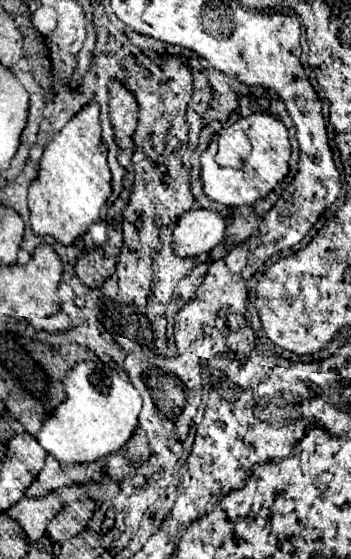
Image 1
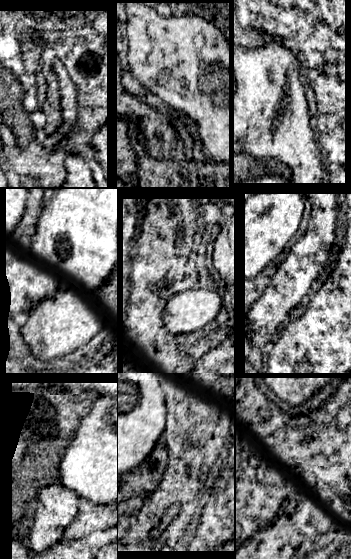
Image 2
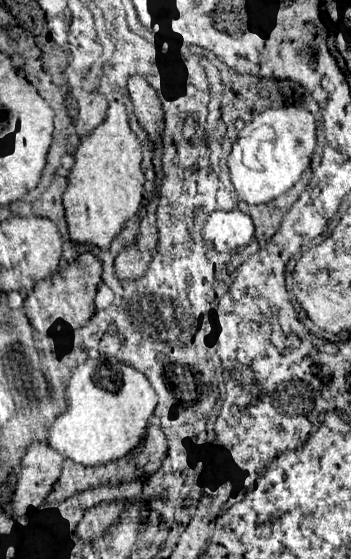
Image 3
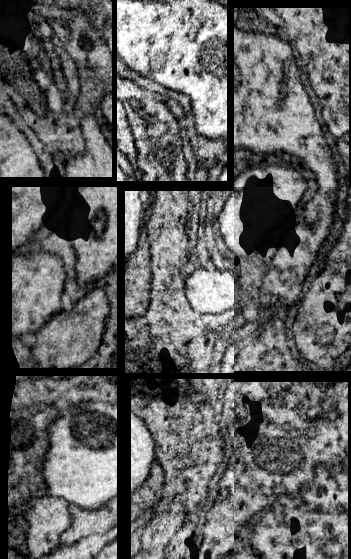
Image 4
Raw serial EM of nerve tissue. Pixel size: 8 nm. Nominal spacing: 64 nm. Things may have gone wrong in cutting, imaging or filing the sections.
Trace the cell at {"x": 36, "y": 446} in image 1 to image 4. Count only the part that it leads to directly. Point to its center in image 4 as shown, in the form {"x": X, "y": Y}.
{"x": 47, "y": 518}

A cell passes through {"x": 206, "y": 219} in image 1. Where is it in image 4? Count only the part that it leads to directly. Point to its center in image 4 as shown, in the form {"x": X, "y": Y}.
{"x": 208, "y": 291}

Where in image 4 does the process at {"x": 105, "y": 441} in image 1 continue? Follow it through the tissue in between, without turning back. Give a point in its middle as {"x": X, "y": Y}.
{"x": 96, "y": 453}

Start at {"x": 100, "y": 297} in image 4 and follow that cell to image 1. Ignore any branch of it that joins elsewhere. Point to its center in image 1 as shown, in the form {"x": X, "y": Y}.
{"x": 19, "y": 296}

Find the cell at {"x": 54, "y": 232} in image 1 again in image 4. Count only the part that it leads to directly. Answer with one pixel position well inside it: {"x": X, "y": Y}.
{"x": 111, "y": 214}

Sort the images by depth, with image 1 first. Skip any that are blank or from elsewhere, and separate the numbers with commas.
1, 3, 2, 4

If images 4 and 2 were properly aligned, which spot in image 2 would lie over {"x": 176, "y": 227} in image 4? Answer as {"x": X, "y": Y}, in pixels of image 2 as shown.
{"x": 163, "y": 248}

